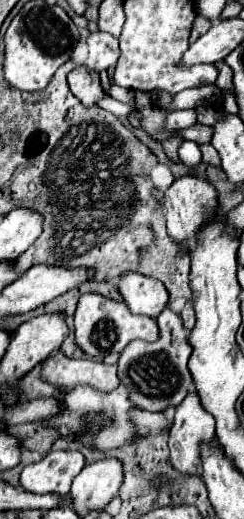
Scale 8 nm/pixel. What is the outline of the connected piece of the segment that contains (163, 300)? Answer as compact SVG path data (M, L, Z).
M125 273L119 291L133 313L147 315L151 319L157 319L157 315L169 305L169 291L165 285L139 273Z

